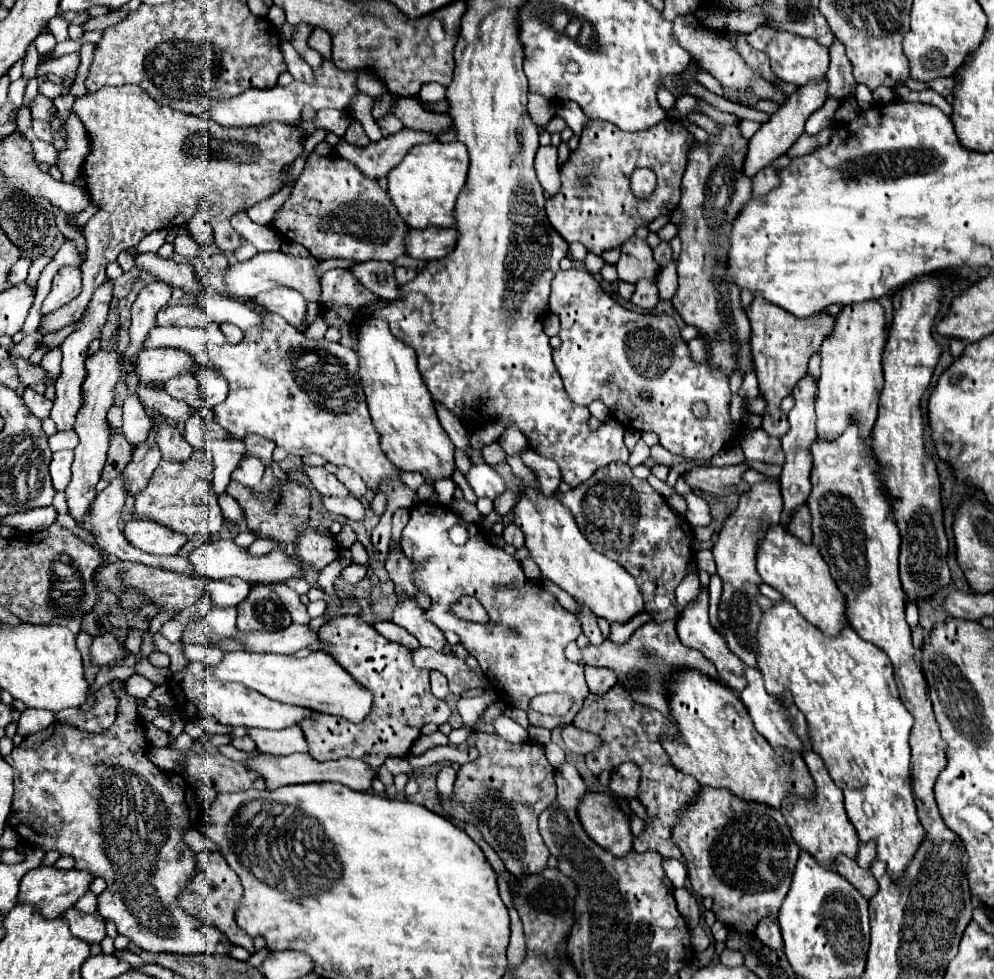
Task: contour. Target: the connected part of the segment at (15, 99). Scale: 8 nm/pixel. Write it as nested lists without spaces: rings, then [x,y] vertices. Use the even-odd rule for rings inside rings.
[[[19,78],[19,80],[11,82],[9,100],[13,102],[13,114],[17,114],[19,106],[23,106],[23,92],[25,92],[25,86],[27,86],[27,80],[25,80],[25,78]]]

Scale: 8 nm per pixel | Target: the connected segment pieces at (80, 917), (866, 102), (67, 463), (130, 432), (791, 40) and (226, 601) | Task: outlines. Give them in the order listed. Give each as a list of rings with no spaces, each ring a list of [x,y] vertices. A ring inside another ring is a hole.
[[[75,908],[65,910],[63,920],[69,924],[69,930],[75,938],[85,942],[101,942],[105,938],[105,922],[97,914],[83,914]]]
[[[857,84],[857,88],[855,88],[855,100],[857,100],[857,104],[859,104],[861,110],[867,110],[869,106],[873,106],[871,90],[865,84]]]
[[[59,450],[53,454],[53,460],[49,464],[49,472],[53,478],[53,488],[57,492],[63,492],[71,478],[71,464],[73,464],[73,450]]]
[[[127,376],[127,398],[123,404],[123,434],[133,446],[145,442],[145,436],[151,430],[151,418],[145,414],[145,408],[135,394],[137,382],[139,380],[135,376]]]
[[[761,26],[755,32],[747,34],[747,42],[755,50],[763,50],[769,56],[777,78],[791,82],[795,86],[803,86],[809,80],[823,78],[827,68],[829,68],[829,48],[821,46],[817,40],[811,40],[811,38],[803,38],[803,36],[789,34],[789,32],[777,32],[777,30],[771,30],[767,26]]]
[[[229,578],[229,580],[217,580],[217,582],[207,582],[207,590],[211,592],[213,604],[217,608],[233,608],[239,602],[243,602],[249,594],[251,584],[239,578]]]

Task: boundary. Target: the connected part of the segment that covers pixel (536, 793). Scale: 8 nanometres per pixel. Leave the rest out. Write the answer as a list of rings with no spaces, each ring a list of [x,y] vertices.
[[[475,734],[479,758],[459,768],[453,796],[441,796],[443,810],[463,824],[475,824],[483,840],[515,876],[545,870],[549,850],[539,834],[537,818],[555,800],[555,768],[535,740],[511,744],[499,734]]]

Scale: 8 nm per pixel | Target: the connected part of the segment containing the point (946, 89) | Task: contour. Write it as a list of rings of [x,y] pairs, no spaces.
[[[951,76],[951,78],[947,78],[947,80],[933,80],[933,82],[927,82],[927,86],[929,86],[931,90],[935,90],[937,94],[941,94],[941,96],[951,96],[953,86],[955,86],[955,78]]]

